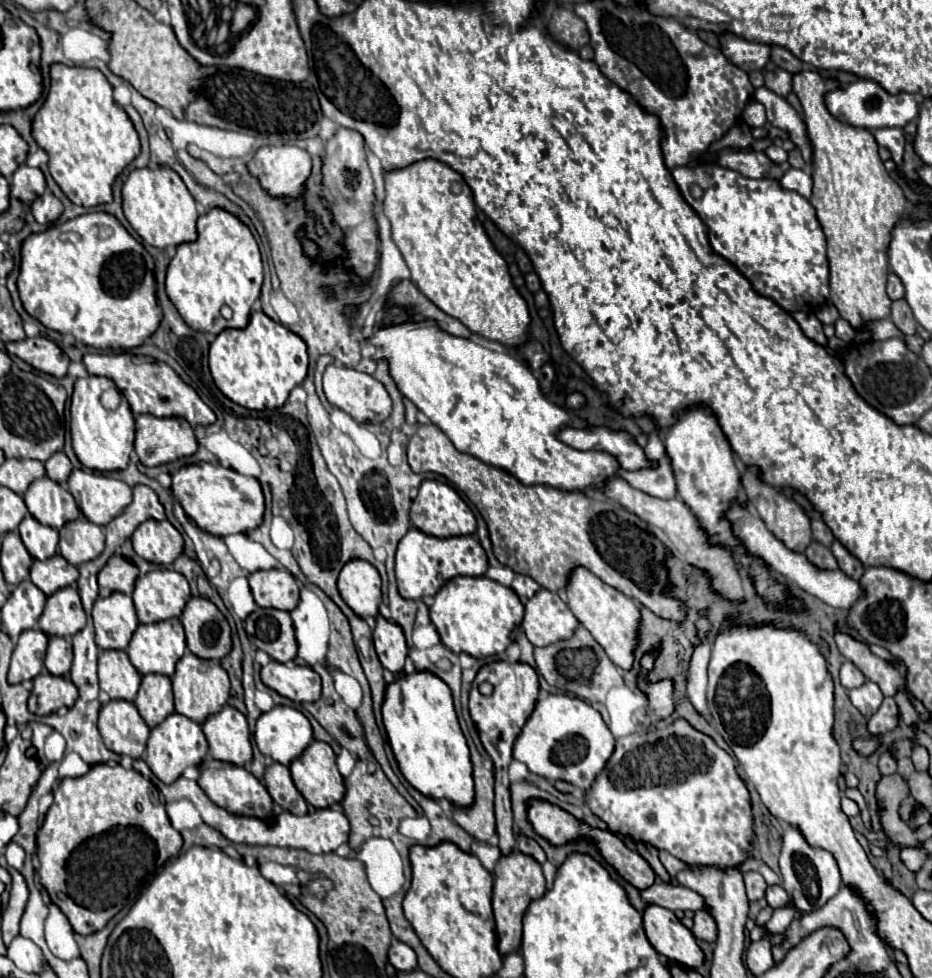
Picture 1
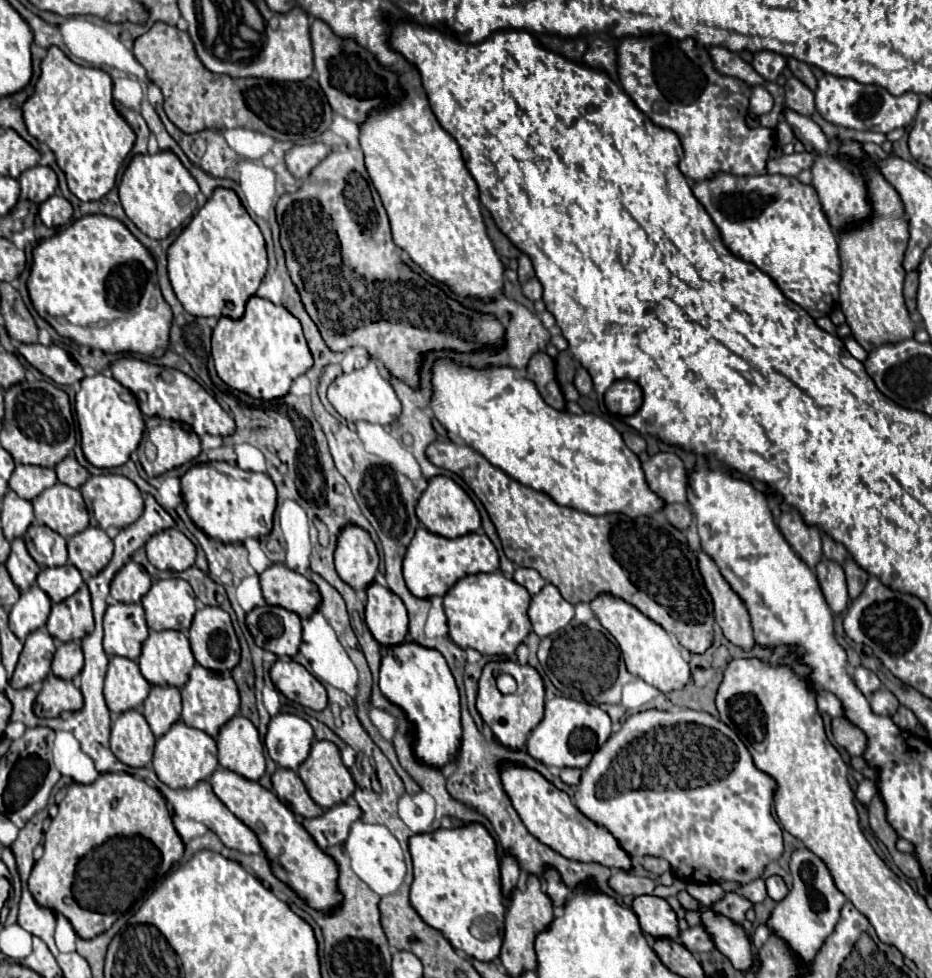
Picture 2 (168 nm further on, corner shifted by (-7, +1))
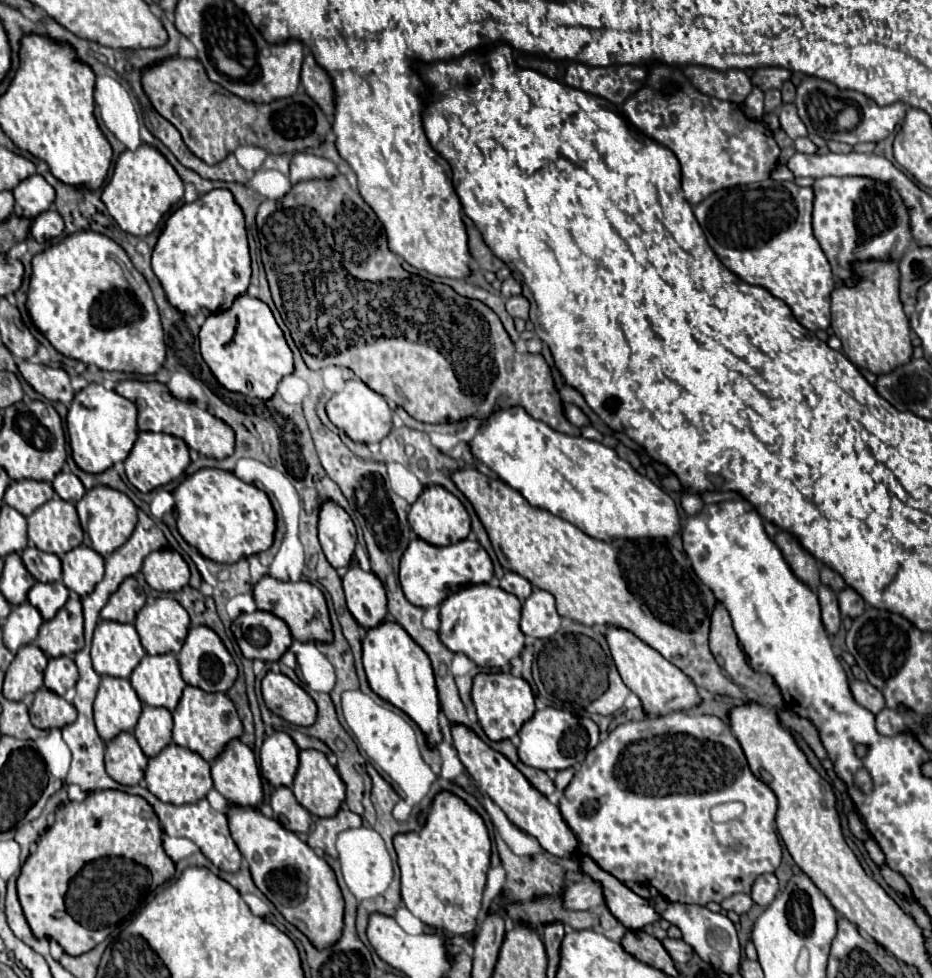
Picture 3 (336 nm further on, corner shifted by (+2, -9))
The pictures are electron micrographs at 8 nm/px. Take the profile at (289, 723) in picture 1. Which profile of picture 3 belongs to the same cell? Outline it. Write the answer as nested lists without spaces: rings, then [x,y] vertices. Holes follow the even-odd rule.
[[[273,732],[263,740],[259,760],[271,786],[291,786],[299,766],[299,748],[287,732]]]

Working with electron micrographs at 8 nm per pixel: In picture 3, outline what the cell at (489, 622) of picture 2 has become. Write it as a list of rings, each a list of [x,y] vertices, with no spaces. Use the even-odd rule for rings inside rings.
[[[473,584],[441,602],[439,638],[451,652],[461,652],[481,668],[501,668],[523,650],[523,632],[519,628],[521,602],[517,596],[489,584]]]

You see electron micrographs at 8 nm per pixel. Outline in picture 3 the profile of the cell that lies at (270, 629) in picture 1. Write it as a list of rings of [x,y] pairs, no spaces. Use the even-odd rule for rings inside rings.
[[[261,610],[241,614],[233,620],[231,630],[243,656],[249,660],[259,658],[263,662],[277,662],[293,642],[289,626],[271,612]]]

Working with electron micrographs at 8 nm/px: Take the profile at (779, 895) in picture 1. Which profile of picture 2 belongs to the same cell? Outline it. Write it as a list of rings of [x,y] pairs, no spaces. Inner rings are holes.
[[[768,876],[766,878],[766,890],[768,890],[768,896],[774,902],[784,900],[784,896],[788,894],[788,888],[786,888],[786,884],[784,884],[784,880],[780,876]]]

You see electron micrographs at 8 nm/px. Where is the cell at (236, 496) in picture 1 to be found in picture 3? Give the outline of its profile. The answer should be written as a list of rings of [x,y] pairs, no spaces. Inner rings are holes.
[[[217,468],[199,470],[181,482],[175,488],[173,496],[175,496],[175,508],[177,508],[177,530],[179,530],[179,534],[185,538],[185,542],[189,546],[197,548],[209,560],[215,560],[221,564],[233,564],[239,558],[259,554],[273,544],[275,512],[271,508],[267,494],[263,490],[259,490],[257,486],[239,480],[233,472],[225,472],[225,470],[217,470]]]

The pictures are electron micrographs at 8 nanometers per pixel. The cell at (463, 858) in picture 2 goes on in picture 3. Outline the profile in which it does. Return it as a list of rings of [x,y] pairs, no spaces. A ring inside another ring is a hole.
[[[441,792],[433,800],[433,806],[429,810],[427,824],[423,826],[423,830],[409,832],[409,834],[397,834],[393,844],[395,844],[395,852],[399,858],[399,868],[403,876],[401,898],[407,910],[431,928],[441,928],[449,936],[459,936],[459,938],[467,938],[469,942],[473,942],[477,916],[483,904],[485,876],[487,876],[489,858],[491,858],[491,840],[483,824],[483,818],[477,812],[473,812],[461,798],[449,792]]]

